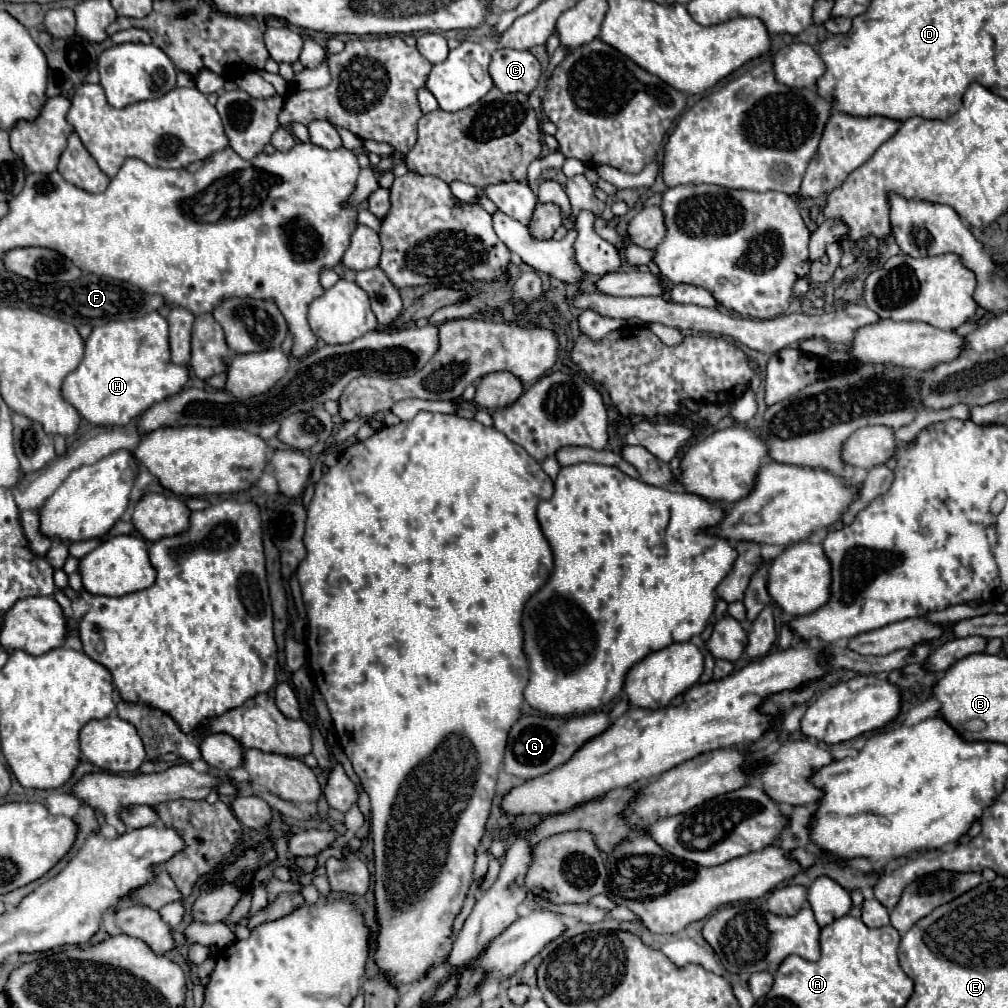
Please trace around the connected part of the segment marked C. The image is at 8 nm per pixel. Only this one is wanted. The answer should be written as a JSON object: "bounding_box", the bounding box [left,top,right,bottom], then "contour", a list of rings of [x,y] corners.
{"bounding_box":[488,48,540,94],"contour":[[[500,48],[492,54],[488,70],[502,92],[530,94],[540,78],[540,62],[528,50]]]}

